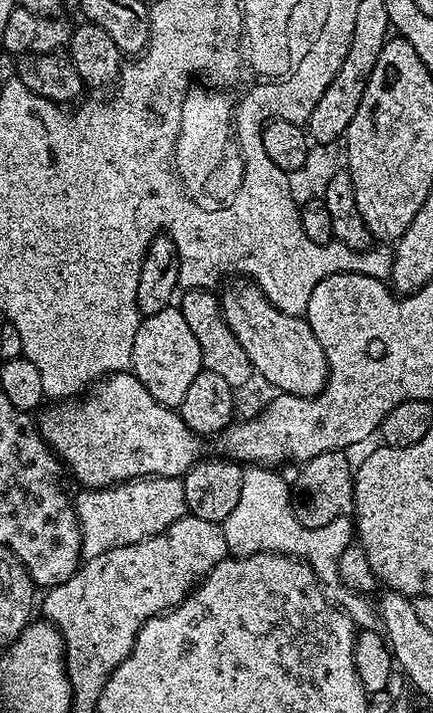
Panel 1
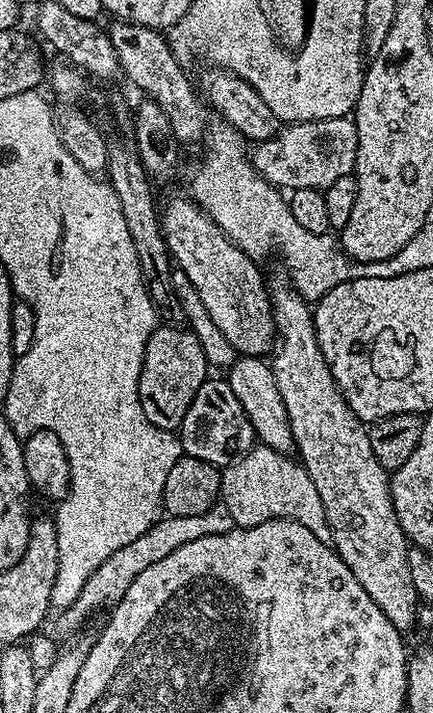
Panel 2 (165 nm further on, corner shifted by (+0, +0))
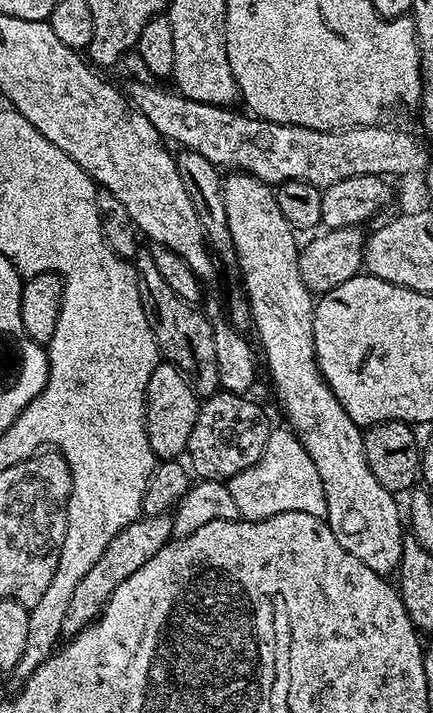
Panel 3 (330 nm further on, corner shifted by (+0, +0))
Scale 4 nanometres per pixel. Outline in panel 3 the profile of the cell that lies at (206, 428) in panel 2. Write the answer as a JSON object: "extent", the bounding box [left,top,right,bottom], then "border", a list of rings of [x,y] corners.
{"extent":[186,390,270,482],"border":[[[221,390],[201,403],[200,413],[194,422],[194,430],[190,430],[190,442],[186,449],[187,463],[199,479],[226,482],[234,474],[258,462],[266,446],[270,423],[268,424],[267,414],[248,399],[250,398],[247,395]]]}

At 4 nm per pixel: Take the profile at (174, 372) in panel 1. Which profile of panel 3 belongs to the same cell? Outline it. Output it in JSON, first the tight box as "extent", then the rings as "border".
{"extent":[144,364,201,461],"border":[[[157,364],[154,374],[150,374],[150,382],[144,395],[146,434],[150,450],[154,450],[157,461],[175,460],[185,455],[190,442],[190,430],[194,430],[200,406],[201,401],[187,376],[182,375],[173,364]]]}

